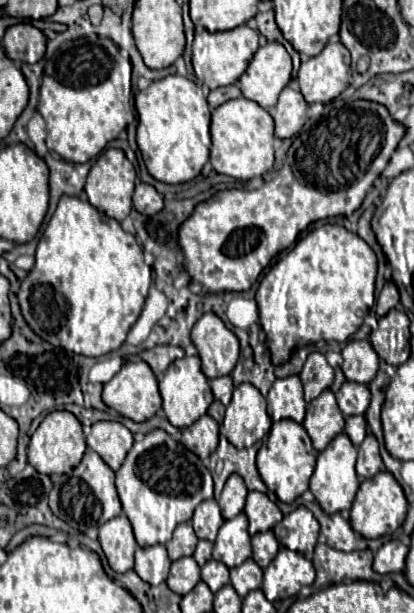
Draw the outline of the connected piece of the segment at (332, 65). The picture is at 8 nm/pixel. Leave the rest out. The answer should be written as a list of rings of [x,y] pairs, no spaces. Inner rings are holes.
[[[330,41],[316,57],[302,61],[298,83],[308,103],[328,103],[350,85],[350,51],[340,41]]]

